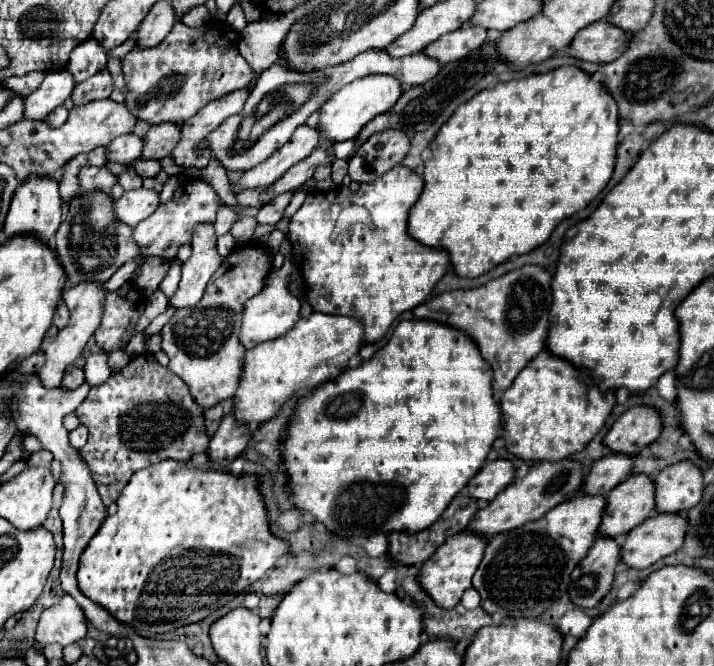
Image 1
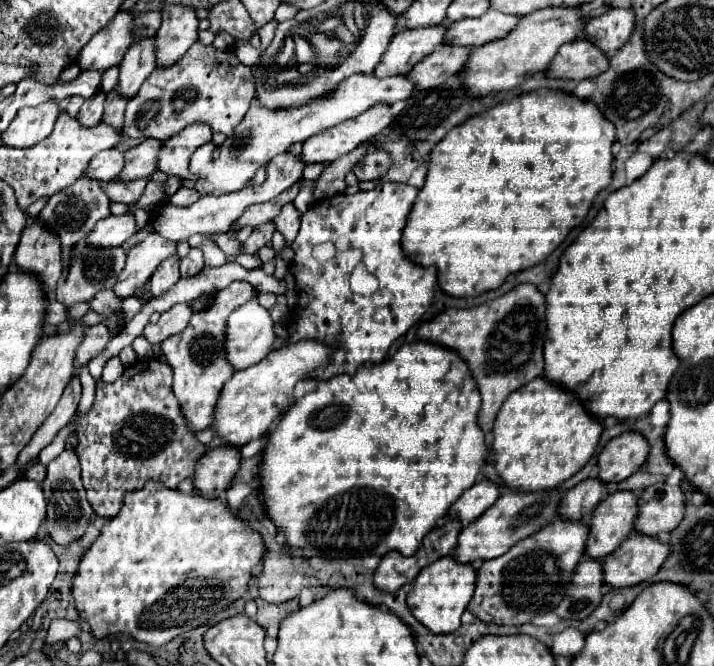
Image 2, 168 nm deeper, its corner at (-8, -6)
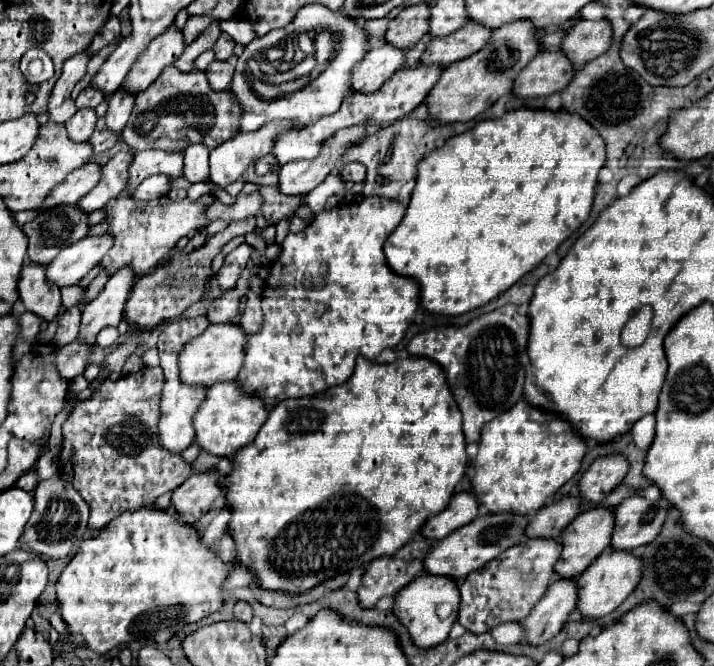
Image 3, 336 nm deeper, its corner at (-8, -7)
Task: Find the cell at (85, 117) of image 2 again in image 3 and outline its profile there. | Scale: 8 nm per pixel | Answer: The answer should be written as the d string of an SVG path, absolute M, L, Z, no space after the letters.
M80 108L76 110L76 114L66 122L66 130L68 130L68 136L74 140L74 142L86 142L94 128L96 128L96 110L94 108Z

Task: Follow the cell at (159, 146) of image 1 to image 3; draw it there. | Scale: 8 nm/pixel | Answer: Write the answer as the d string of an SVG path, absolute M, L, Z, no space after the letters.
M132 150L118 152L108 164L102 166L102 180L100 184L88 192L78 204L84 212L94 212L98 208L104 208L108 200L120 196L128 186L128 166L132 164Z

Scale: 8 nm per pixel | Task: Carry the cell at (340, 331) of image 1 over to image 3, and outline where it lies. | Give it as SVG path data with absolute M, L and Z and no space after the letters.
M236 380L220 382L208 388L206 400L202 402L200 410L194 416L196 442L210 454L234 458L240 448L244 448L256 438L256 432L266 422L268 414L270 408L258 394L246 394Z

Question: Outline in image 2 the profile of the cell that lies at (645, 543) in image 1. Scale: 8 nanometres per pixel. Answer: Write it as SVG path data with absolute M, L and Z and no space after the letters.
M630 533L614 553L602 559L602 581L612 589L638 585L658 573L664 557L668 557L668 545L662 545L656 537L636 537L636 533Z

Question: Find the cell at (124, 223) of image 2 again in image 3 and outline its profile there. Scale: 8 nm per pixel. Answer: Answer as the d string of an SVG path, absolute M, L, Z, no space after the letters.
M86 236L72 246L60 250L60 254L48 264L48 280L58 286L72 286L80 282L112 248L112 236Z

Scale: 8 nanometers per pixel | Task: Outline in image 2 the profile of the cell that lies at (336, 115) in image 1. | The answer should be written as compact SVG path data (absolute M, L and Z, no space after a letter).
M374 105L372 109L364 111L360 117L356 117L356 119L346 119L346 121L342 121L340 125L334 125L332 129L326 129L324 133L318 133L316 137L304 141L304 147L302 147L302 153L300 153L300 161L308 163L308 165L310 165L310 163L324 163L324 165L328 165L328 163L336 161L338 157L350 153L350 151L356 149L358 145L362 145L362 143L374 139L380 131L384 131L384 129L390 125L390 121L392 121L390 105Z

